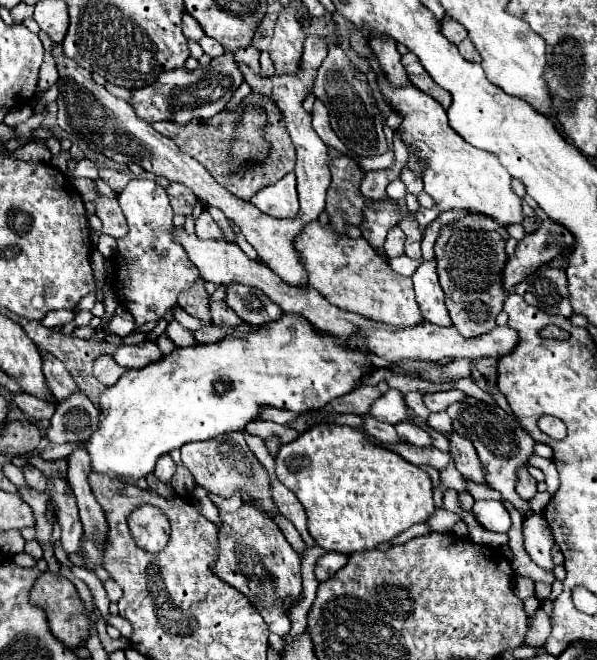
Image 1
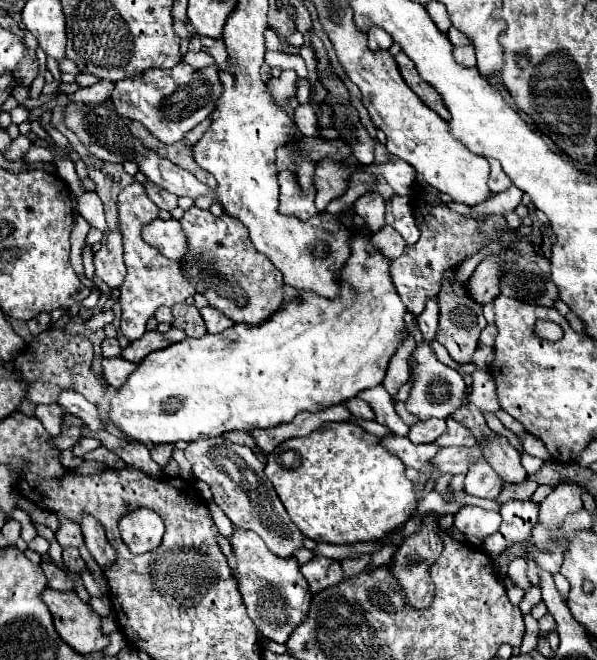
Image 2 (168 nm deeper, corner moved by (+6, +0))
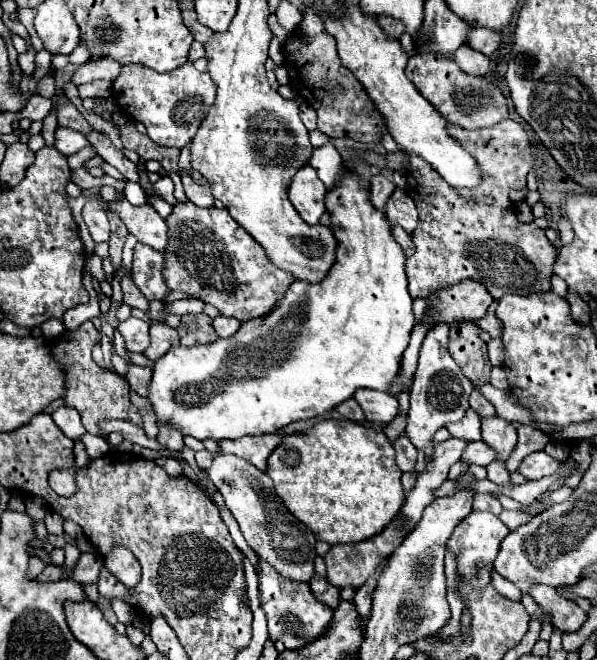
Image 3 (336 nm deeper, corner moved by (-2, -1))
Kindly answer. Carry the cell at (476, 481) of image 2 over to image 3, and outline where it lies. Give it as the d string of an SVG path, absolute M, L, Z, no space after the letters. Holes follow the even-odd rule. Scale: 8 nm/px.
M475 494L473 510L489 510L493 514L501 514L501 502L493 494Z

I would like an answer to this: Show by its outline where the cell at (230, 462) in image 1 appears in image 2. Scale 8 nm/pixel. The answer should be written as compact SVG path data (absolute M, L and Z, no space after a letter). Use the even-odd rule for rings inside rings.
M213 437L189 443L189 447L185 449L185 457L193 465L193 475L211 487L213 501L229 517L235 529L257 533L265 541L267 549L271 553L277 553L277 557L293 557L293 553L303 547L301 531L289 519L281 499L273 489L273 483L265 477L265 473L261 475L261 467L265 465L249 447L229 445L223 437Z

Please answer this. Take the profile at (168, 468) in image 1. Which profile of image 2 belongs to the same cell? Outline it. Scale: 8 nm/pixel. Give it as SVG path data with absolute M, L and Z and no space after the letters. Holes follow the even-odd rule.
M163 443L163 445L155 445L153 449L151 449L151 457L153 457L153 461L155 463L159 463L161 467L169 461L169 457L171 457L171 451L173 451L173 443Z

